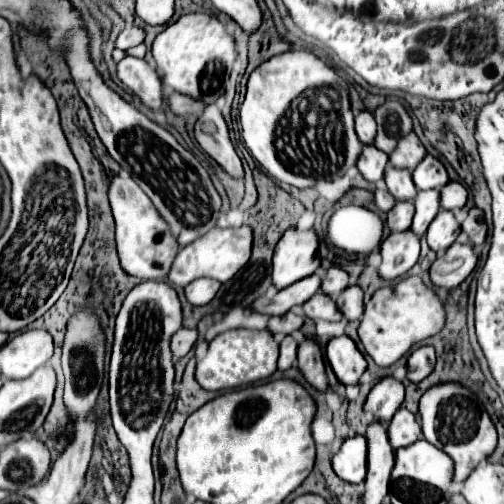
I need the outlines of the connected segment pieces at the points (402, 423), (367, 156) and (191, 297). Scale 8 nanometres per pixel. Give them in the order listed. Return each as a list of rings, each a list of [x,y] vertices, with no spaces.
[[[400,408],[394,418],[390,420],[388,424],[388,440],[390,440],[390,446],[394,450],[398,448],[404,448],[404,446],[410,446],[418,440],[420,436],[420,424],[416,422],[416,416],[412,412],[408,412],[406,408]]]
[[[364,146],[360,158],[358,158],[358,170],[368,182],[378,182],[384,176],[388,164],[388,154],[376,150],[376,146]]]
[[[198,278],[196,282],[190,282],[186,288],[184,288],[184,294],[186,294],[186,300],[194,306],[206,306],[218,292],[220,288],[220,282],[212,280],[212,278]]]

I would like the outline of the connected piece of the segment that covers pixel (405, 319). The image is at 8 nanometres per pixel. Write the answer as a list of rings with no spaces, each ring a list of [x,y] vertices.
[[[408,276],[396,286],[380,288],[372,300],[366,304],[364,316],[360,320],[358,336],[364,350],[372,360],[386,368],[398,362],[414,342],[438,334],[444,326],[444,306],[432,288],[426,288],[418,276]]]

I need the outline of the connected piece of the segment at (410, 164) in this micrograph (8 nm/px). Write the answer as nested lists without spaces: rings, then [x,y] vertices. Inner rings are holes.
[[[412,132],[412,134],[404,136],[404,138],[398,142],[396,150],[390,154],[390,166],[412,172],[412,170],[420,164],[420,160],[422,160],[424,156],[426,156],[426,150],[424,150],[422,142],[418,140],[418,136]]]

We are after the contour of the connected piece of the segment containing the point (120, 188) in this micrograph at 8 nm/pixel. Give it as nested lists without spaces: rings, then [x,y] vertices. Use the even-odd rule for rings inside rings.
[[[126,174],[114,176],[108,198],[116,220],[116,244],[118,244],[118,256],[124,272],[140,280],[164,280],[180,248],[170,232],[168,222],[158,214],[150,198]]]

